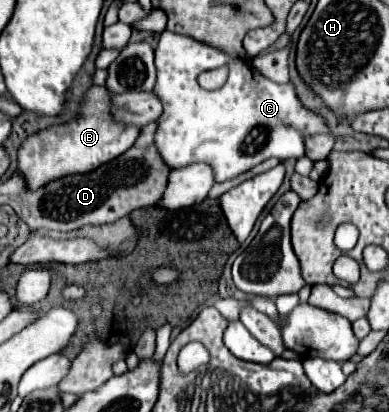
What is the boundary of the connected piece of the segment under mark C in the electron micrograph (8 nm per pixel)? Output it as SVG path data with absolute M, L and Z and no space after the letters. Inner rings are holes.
M163 32L155 48L155 66L157 82L153 94L163 104L163 114L157 118L155 146L169 168L205 162L213 168L215 182L225 182L271 156L279 160L299 158L305 154L303 136L327 132L323 118L299 102L291 84L275 84L253 66L245 66L239 60L231 62L229 56L207 44ZM223 64L229 64L227 84L215 92L201 90L197 76L203 68Z

